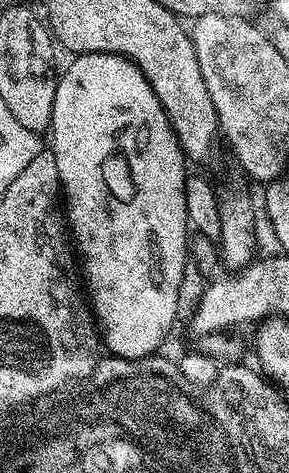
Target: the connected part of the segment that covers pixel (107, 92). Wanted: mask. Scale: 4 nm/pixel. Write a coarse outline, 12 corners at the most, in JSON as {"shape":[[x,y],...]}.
{"shape":[[78,54],[47,142],[110,355],[178,321],[187,159],[141,69]]}

